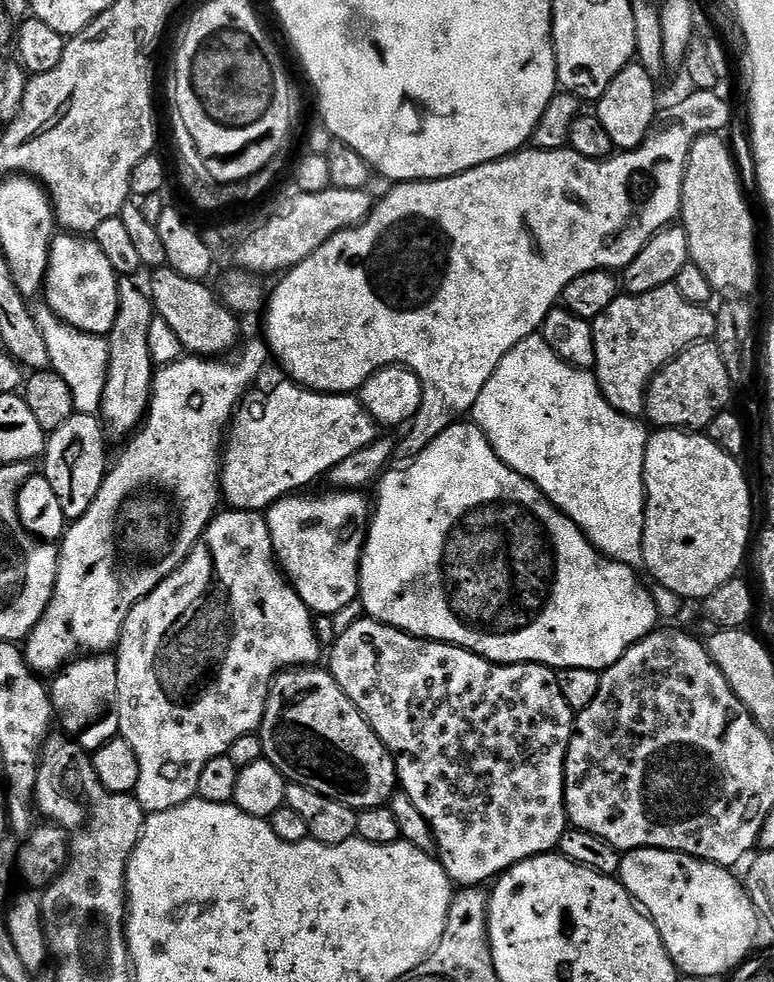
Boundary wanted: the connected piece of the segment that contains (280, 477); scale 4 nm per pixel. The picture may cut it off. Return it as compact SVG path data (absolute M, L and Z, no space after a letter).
M287 378L281 379L282 382L269 394L264 400L264 405L241 403L236 410L236 415L232 418L230 425L230 435L226 440L226 447L222 452L222 463L220 466L220 490L222 500L229 509L237 512L258 512L263 513L265 510L283 500L286 496L299 493L307 484L312 484L316 479L327 477L328 473L334 466L338 466L340 462L349 458L350 454L355 454L363 447L370 446L378 439L378 425L369 412L362 406L359 395L345 394L343 392L315 392L312 388L304 388L301 384L297 384Z

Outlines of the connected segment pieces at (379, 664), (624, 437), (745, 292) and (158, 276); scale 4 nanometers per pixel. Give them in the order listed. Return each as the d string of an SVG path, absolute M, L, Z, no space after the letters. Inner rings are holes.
M371 618L354 622L345 633L337 635L334 641L336 645L332 648L331 674L338 686L342 686L346 698L350 698L350 702L358 706L366 722L370 722L374 734L382 738L382 742L396 757L396 779L399 787L410 798L410 802L418 806L422 818L430 822L436 835L438 859L453 885L460 888L487 885L487 880L495 881L515 864L559 849L562 834L569 827L568 815L564 809L564 763L572 741L574 713L570 706L566 706L562 690L558 690L558 678L553 669L544 664L494 664L485 656L479 656L465 648L443 644L441 640L422 640L419 636L411 636L409 632L391 628L389 624L382 624Z
M543 335L528 336L498 362L498 370L490 374L490 382L482 386L482 394L478 394L478 402L474 402L470 420L482 430L494 454L498 454L510 470L534 482L554 507L580 527L601 556L634 569L643 565L644 463L650 432L639 419L614 410L614 406L606 402L591 371L562 362L562 358L550 350Z
M720 134L697 136L692 144L688 164L684 168L678 220L688 239L688 259L698 266L698 270L702 270L702 274L706 274L713 290L717 293L737 292L737 297L748 298L756 288L756 248L752 245L756 224L752 221L752 212L748 209L747 202L744 201L744 192L740 189L740 176L736 173L732 152L724 138Z
M167 266L155 269L151 276L152 281L146 284L146 291L152 298L152 306L157 317L170 324L185 353L196 358L224 358L231 353L228 351L232 347L235 349L241 343L241 321L221 302L213 289L211 292L207 288L209 285L205 281L186 278Z

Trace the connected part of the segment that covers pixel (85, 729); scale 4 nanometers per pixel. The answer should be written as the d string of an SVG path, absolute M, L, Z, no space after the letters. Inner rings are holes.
M111 655L77 658L56 673L50 684L52 711L65 733L85 752L95 754L102 746L120 736L120 714L116 711L118 670Z

